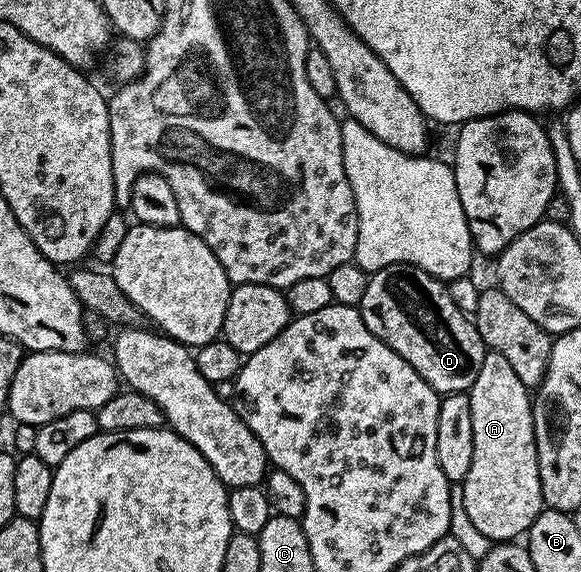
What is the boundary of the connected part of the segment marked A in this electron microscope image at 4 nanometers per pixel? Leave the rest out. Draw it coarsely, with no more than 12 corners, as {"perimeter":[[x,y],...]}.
{"perimeter":[[493,352],[468,393],[464,509],[491,543],[544,509],[532,394]]}

